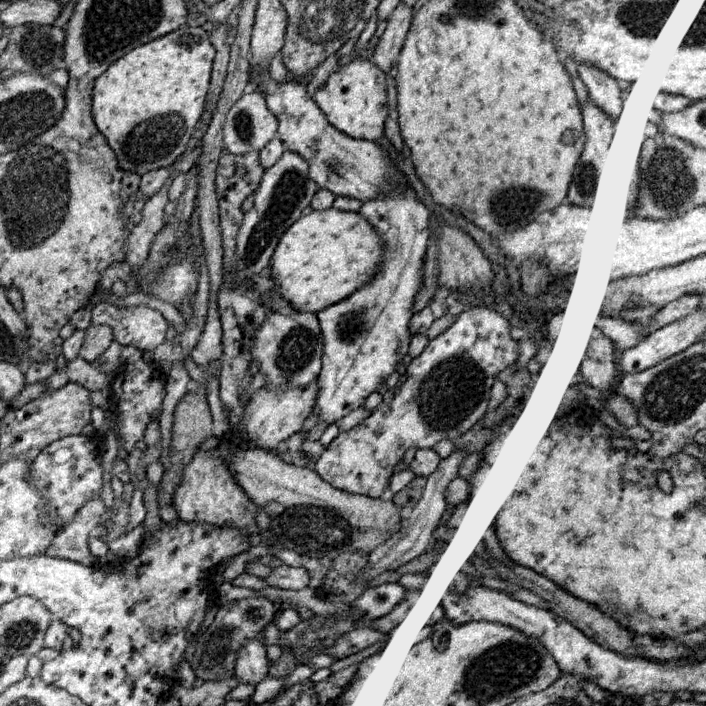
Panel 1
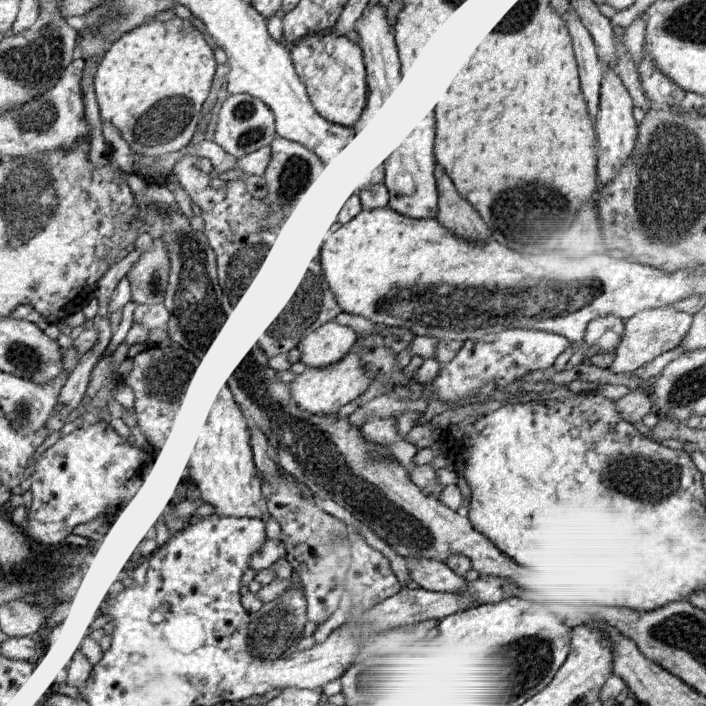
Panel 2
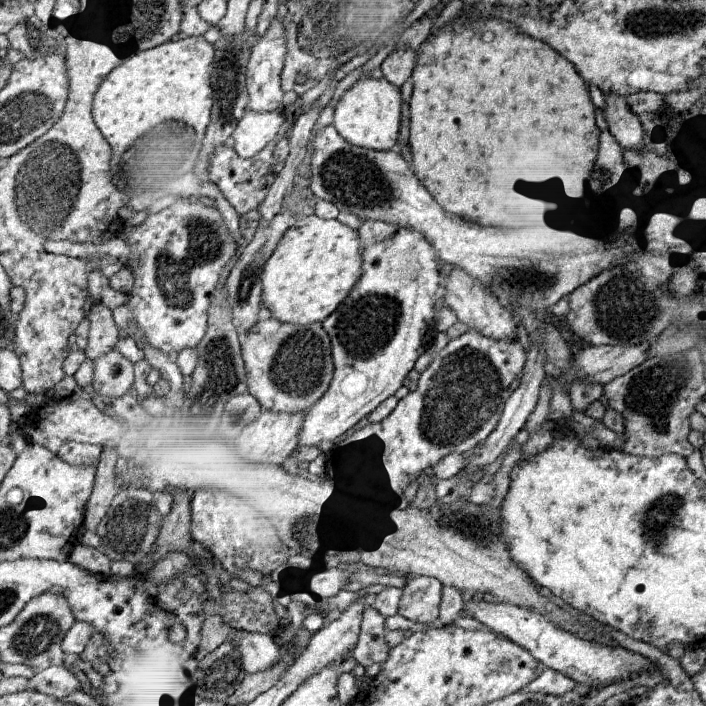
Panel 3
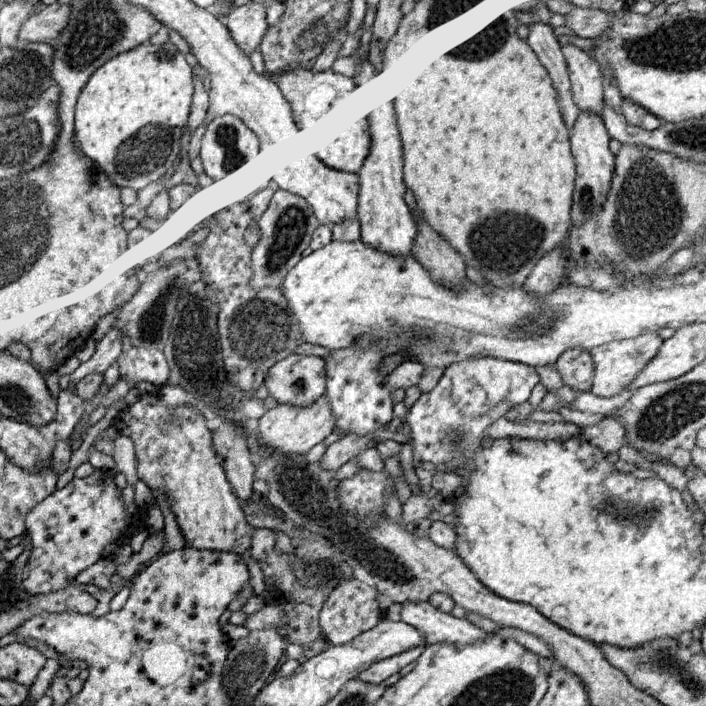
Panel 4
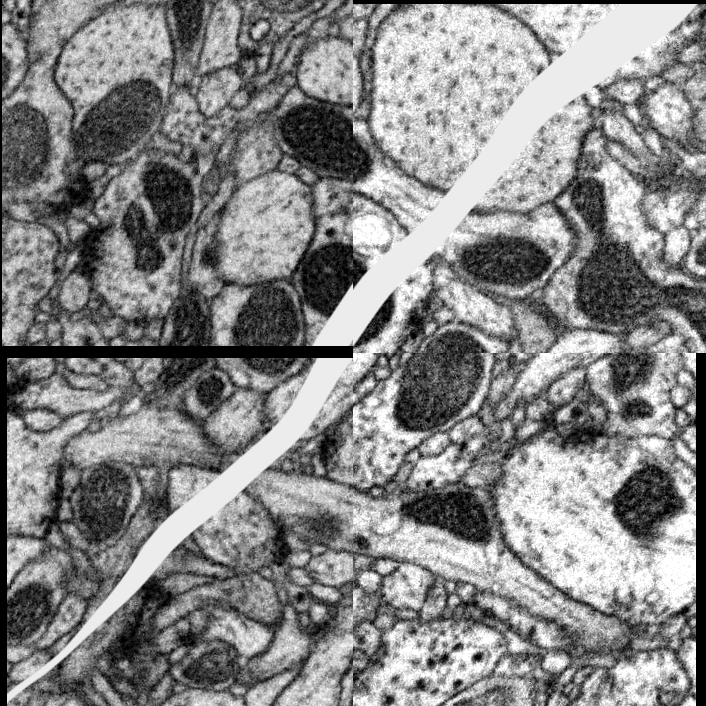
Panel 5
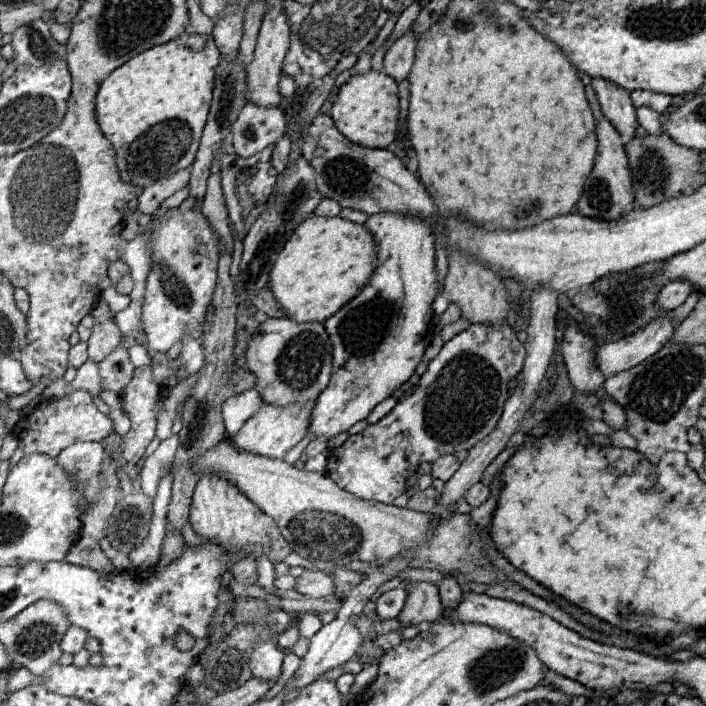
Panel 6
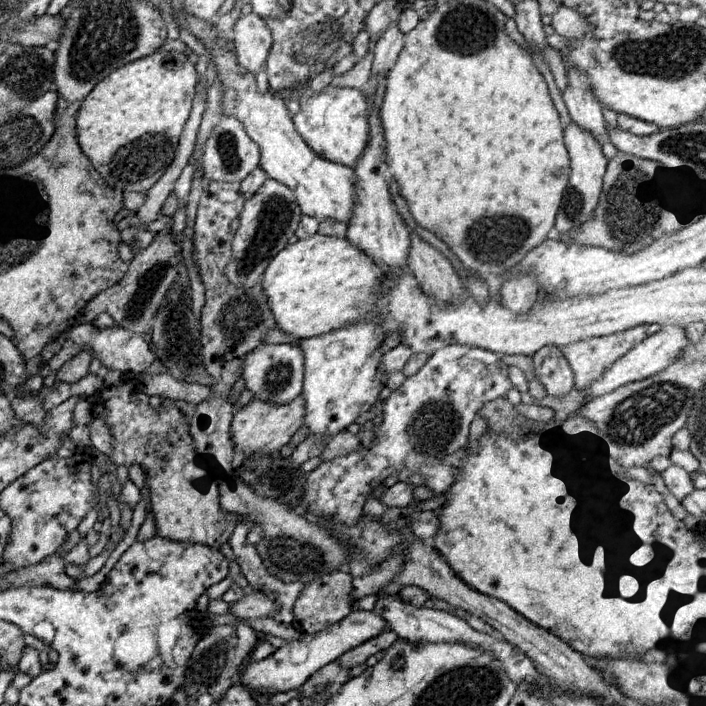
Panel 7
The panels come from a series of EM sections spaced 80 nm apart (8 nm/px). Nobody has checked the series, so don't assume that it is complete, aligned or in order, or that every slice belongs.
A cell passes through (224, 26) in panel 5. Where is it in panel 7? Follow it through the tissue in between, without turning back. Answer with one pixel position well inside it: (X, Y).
(253, 39)

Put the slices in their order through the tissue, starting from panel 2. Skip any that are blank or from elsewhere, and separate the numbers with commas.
2, 4, 7, 1, 6, 3, 5

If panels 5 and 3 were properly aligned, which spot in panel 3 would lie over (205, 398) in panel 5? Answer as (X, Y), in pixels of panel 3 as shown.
(230, 426)

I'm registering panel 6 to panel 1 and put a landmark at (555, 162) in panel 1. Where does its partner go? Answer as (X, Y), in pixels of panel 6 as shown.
(567, 167)

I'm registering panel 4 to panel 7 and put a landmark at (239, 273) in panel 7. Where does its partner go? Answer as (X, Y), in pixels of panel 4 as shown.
(253, 287)

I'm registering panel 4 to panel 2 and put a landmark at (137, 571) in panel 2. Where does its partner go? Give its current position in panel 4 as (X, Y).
(115, 602)

